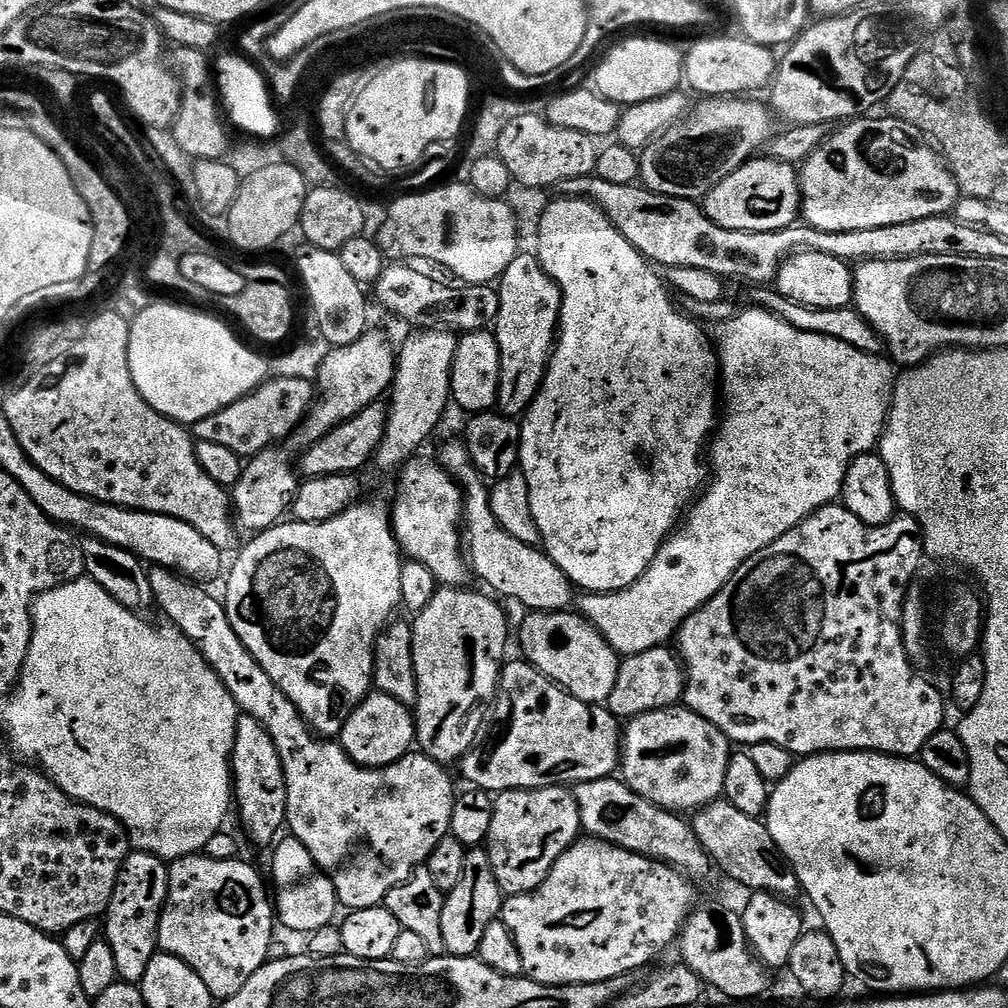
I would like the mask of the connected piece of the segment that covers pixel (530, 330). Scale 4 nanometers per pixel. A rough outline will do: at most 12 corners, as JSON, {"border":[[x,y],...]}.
{"border":[[535,255],[498,281],[496,408],[523,417],[560,327],[560,288]]}

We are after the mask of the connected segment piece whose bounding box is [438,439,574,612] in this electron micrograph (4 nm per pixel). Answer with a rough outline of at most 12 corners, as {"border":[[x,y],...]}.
{"border":[[467,444],[438,463],[464,494],[471,575],[524,610],[571,609],[574,586],[539,547],[510,538]]}

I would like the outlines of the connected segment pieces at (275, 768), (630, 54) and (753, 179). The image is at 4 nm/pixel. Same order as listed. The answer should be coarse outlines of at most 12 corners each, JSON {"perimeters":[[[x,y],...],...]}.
{"perimeters":[[[252,716],[236,721],[234,808],[267,849],[288,819],[274,738]],[[624,40],[596,68],[595,91],[621,106],[677,91],[683,51]],[[753,158],[704,197],[726,230],[773,232],[802,212],[791,164]]]}

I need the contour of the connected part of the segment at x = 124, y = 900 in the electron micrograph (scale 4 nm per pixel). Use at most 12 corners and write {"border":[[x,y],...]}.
{"border":[[133,851],[102,932],[139,985],[158,951],[169,865]]}

